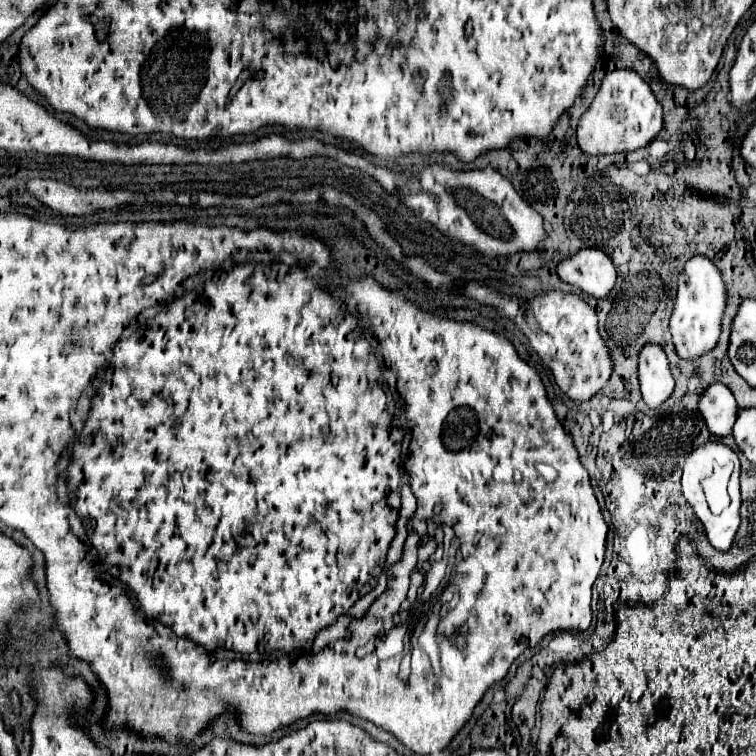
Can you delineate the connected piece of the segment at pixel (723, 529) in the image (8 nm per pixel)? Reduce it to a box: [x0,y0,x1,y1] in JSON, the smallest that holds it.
[683,439,741,551]

